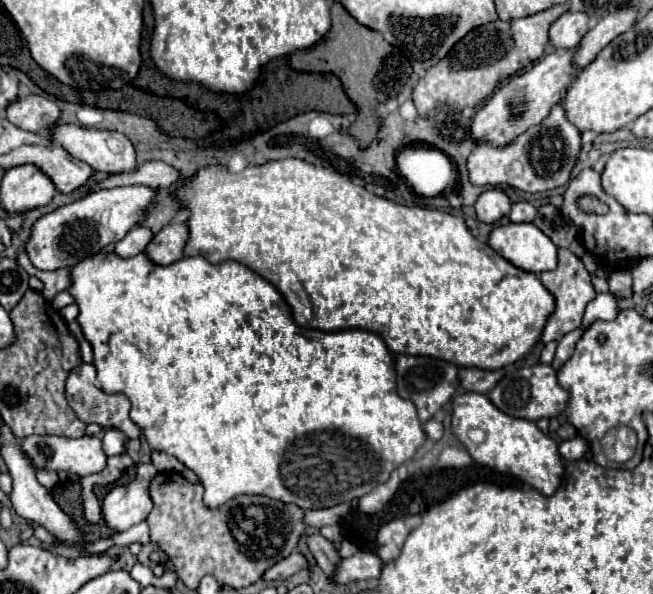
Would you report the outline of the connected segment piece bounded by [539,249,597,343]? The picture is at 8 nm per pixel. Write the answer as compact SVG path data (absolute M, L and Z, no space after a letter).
M559 249L557 259L559 259L557 269L553 269L553 271L543 271L543 273L539 275L541 283L543 283L543 285L553 293L553 297L555 297L555 311L553 311L553 315L547 319L547 325L545 325L545 329L543 329L543 337L541 337L543 343L561 341L569 331L581 327L581 319L583 319L585 307L587 307L587 303L593 301L595 295L597 295L597 291L595 291L595 287L593 287L593 283L591 283L591 273L585 269L583 261L581 261L575 253L571 253L569 249Z

